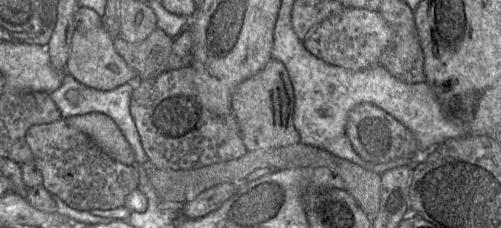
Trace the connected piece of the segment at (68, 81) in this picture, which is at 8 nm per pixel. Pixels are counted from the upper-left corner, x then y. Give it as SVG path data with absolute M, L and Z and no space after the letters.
M65 71L61 86L49 95L58 107L63 119L70 116L84 115L91 112L103 113L109 116L119 127L125 139L131 146L135 155L135 163L144 164L148 161L148 157L142 147L140 136L130 113L133 85L134 83L125 83L112 90L101 91L83 85L67 71Z

